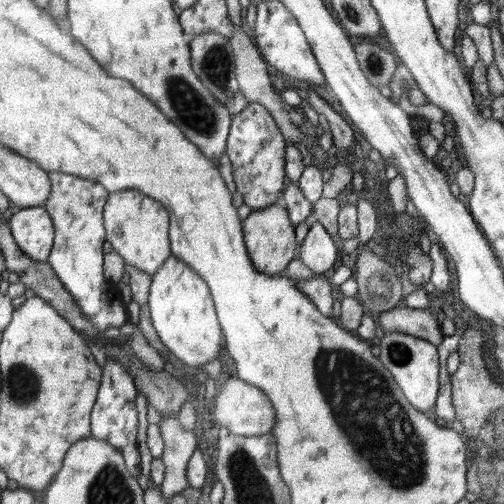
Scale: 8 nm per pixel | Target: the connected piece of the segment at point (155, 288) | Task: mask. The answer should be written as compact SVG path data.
M170 254L170 258L151 277L147 306L151 324L170 350L173 360L196 369L217 364L224 347L223 333L208 286L190 265Z

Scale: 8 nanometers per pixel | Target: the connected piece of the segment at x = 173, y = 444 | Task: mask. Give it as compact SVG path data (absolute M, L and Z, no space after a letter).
M162 416L159 428L164 439L164 452L161 461L165 466L162 485L158 486L164 500L170 500L176 493L189 487L186 476L187 464L197 449L196 438L185 431L176 416Z

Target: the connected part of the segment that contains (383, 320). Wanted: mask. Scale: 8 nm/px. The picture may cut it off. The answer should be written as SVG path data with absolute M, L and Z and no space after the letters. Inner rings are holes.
M399 306L388 310L379 316L380 325L384 333L405 333L408 336L416 336L427 340L438 347L444 335L436 321L436 315L427 309L414 309L408 306Z

